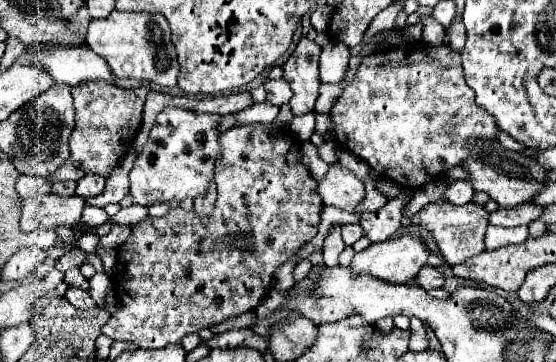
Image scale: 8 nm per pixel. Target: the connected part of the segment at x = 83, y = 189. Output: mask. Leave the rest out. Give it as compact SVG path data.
M88 174L88 176L84 176L82 180L78 180L76 194L78 194L78 196L84 196L84 198L98 196L98 194L104 190L104 184L106 184L106 178L96 176L96 174Z

